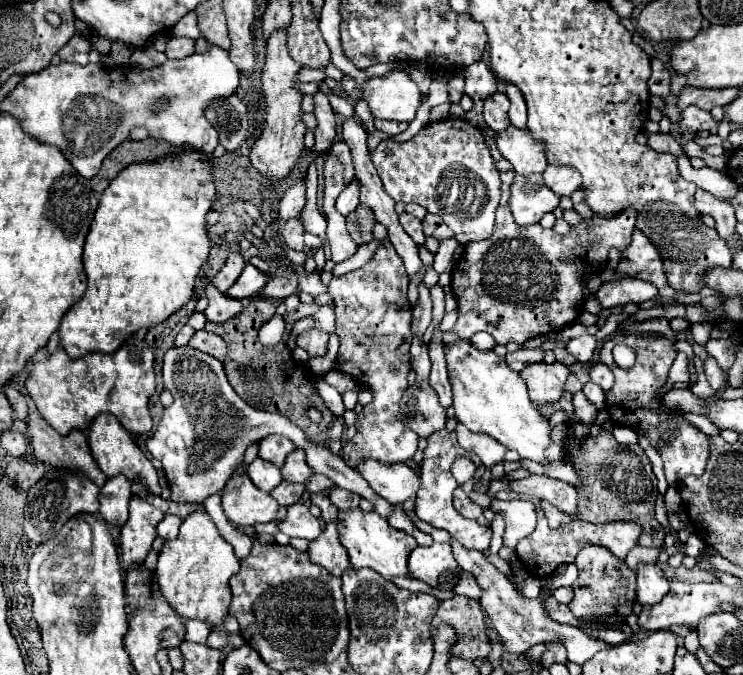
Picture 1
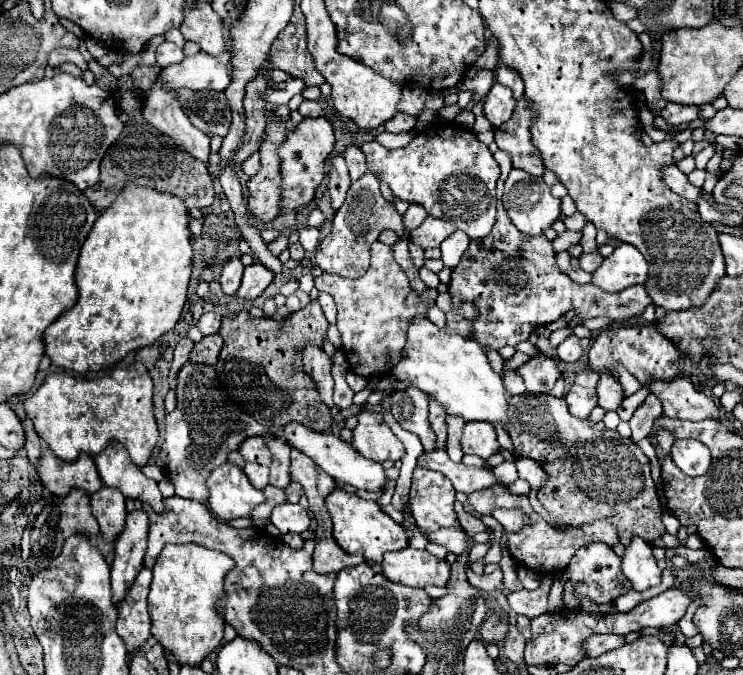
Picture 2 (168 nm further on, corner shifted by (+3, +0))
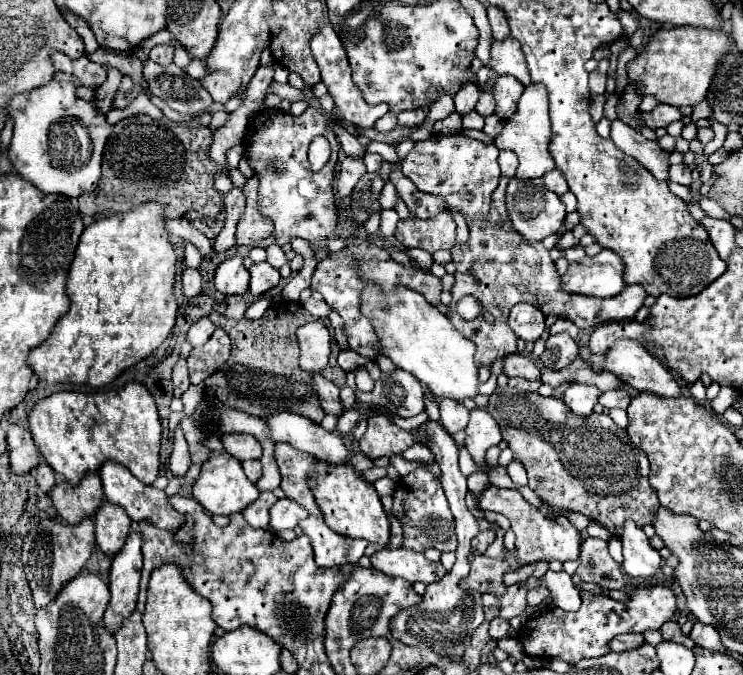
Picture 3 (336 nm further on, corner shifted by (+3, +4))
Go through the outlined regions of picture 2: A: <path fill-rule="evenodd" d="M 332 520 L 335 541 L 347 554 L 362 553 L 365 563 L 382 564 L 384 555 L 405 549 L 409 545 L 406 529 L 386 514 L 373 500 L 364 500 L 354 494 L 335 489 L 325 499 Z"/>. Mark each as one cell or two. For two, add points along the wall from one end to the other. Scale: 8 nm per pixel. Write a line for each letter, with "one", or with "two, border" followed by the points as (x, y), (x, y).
A: one

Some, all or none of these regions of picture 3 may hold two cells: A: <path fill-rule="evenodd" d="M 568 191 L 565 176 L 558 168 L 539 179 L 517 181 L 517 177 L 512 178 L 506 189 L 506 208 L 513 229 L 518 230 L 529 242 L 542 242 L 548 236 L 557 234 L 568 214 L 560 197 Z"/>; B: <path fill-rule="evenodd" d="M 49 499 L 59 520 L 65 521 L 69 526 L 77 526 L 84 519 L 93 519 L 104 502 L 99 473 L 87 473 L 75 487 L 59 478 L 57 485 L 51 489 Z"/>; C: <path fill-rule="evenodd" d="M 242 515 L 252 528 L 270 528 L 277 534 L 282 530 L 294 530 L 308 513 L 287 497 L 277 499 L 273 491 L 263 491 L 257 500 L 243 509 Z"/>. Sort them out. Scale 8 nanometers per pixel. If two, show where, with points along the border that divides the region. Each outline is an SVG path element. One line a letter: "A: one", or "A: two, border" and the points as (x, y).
A: two, border (542, 178), (542, 183), (559, 197)
B: one
C: two, border (277, 499), (268, 509), (269, 527)

